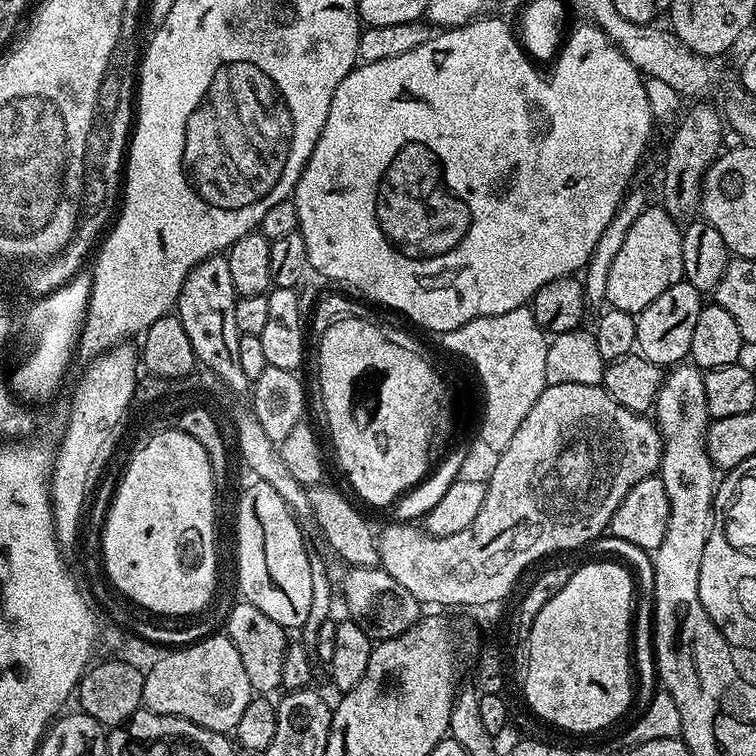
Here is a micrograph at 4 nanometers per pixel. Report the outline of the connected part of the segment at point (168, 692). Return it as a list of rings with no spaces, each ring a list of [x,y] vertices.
[[[217,634],[208,636],[204,640],[199,640],[196,644],[177,647],[169,656],[164,656],[152,669],[144,672],[144,702],[143,707],[154,714],[166,714],[167,716],[177,716],[178,718],[186,718],[191,724],[202,726],[206,730],[214,730],[215,732],[231,733],[238,726],[238,718],[242,718],[242,713],[246,711],[246,706],[250,706],[253,698],[253,690],[250,686],[250,678],[246,678],[246,669],[242,666],[242,658],[238,658],[238,650],[234,650],[234,642],[228,640],[227,635]]]

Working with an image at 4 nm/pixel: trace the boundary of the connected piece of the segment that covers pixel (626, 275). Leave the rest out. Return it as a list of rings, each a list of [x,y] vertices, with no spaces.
[[[663,206],[645,207],[638,218],[634,218],[634,226],[626,230],[626,239],[610,265],[610,278],[606,278],[606,300],[611,307],[638,314],[658,298],[658,294],[666,294],[670,286],[684,280],[682,266],[681,225],[666,211]]]

